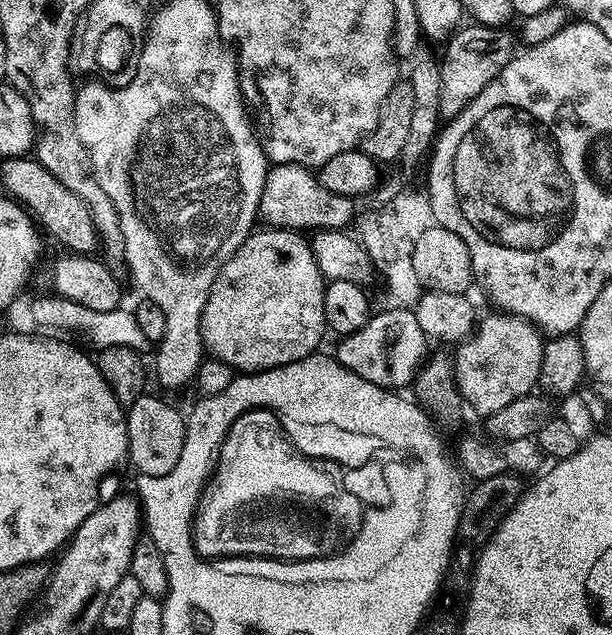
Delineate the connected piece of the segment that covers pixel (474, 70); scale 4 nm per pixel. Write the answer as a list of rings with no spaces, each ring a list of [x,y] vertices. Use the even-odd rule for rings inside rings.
[[[473,22],[466,26],[461,26],[456,29],[448,37],[449,45],[445,48],[445,53],[440,53],[440,89],[439,89],[439,112],[440,119],[448,122],[457,117],[464,108],[469,106],[469,103],[474,100],[480,92],[485,89],[489,83],[498,76],[505,67],[514,59],[515,51],[513,52],[513,40],[515,44],[515,36],[509,33],[508,27],[504,28],[488,28],[482,24]]]

